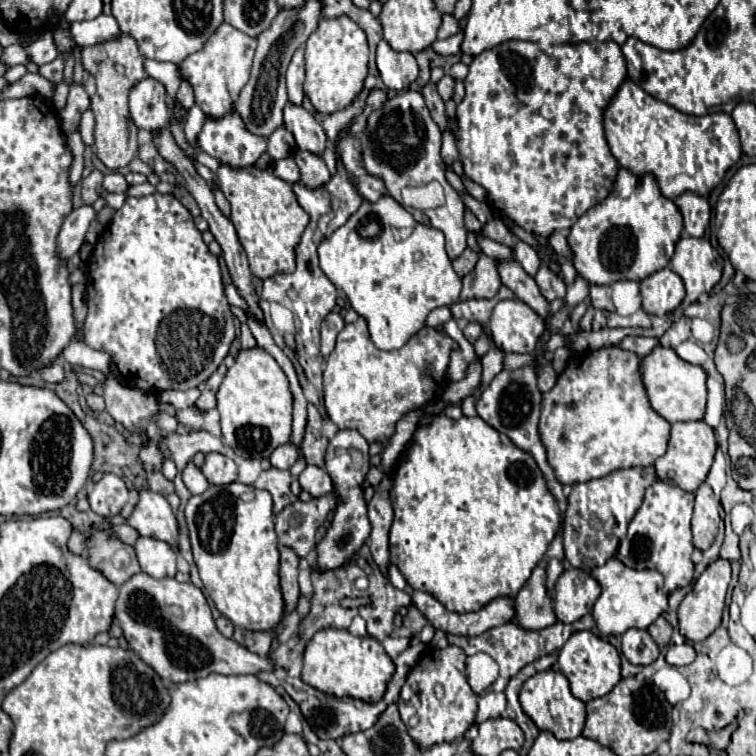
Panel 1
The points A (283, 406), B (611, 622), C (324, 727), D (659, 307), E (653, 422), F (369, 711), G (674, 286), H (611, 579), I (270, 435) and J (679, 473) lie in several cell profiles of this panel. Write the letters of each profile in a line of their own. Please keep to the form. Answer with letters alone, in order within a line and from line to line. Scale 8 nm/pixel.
A I
B H
C F
D G
E
J

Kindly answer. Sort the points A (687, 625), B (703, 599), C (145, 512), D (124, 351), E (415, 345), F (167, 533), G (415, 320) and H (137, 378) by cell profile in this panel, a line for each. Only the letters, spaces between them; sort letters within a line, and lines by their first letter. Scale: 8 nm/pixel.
A B
C F
D H
E
G

